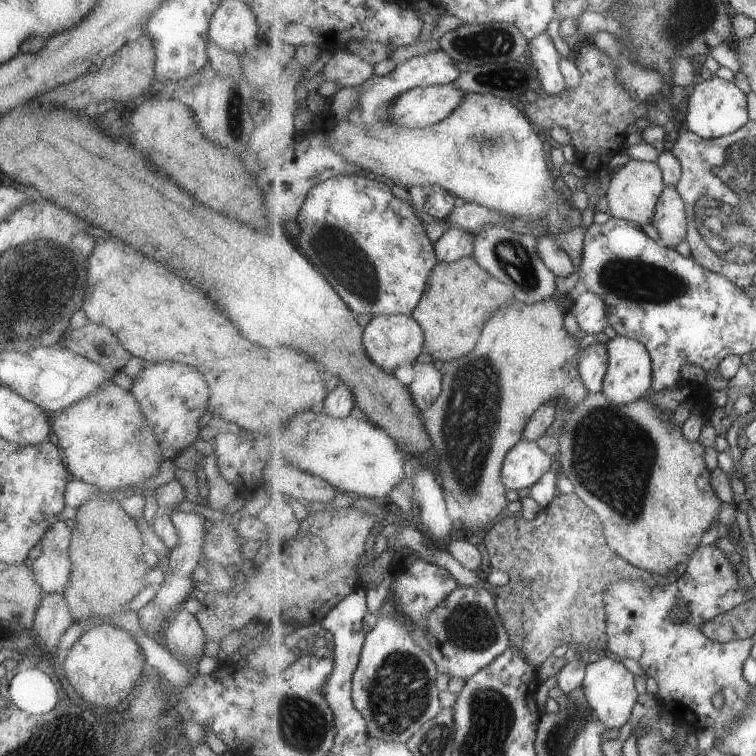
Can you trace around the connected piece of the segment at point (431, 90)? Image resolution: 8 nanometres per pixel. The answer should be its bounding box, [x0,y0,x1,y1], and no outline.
[388,84,467,129]

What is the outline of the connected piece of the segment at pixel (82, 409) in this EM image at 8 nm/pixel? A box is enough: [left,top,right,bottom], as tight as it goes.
[51,381,164,491]

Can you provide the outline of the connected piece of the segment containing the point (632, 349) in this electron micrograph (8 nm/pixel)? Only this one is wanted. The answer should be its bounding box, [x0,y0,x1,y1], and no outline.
[604,335,654,404]

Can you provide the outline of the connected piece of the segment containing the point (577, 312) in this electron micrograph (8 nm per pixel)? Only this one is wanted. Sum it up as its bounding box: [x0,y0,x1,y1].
[569,291,610,335]

